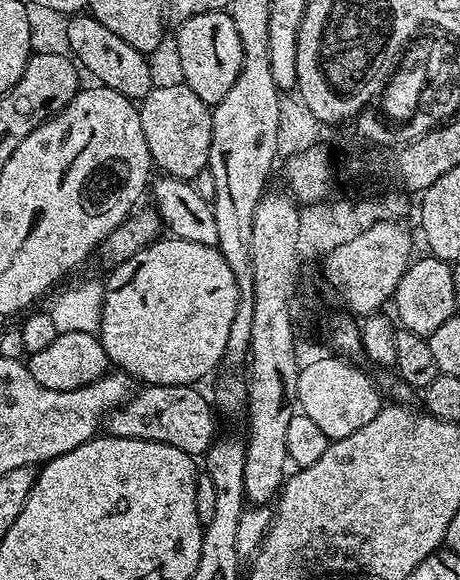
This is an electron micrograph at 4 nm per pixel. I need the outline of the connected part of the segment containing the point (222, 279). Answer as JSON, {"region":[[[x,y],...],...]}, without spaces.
{"region":[[[166,235],[113,266],[112,272],[104,281],[102,322],[96,334],[111,366],[146,385],[194,385],[223,364],[238,288],[236,275],[218,248]]]}

